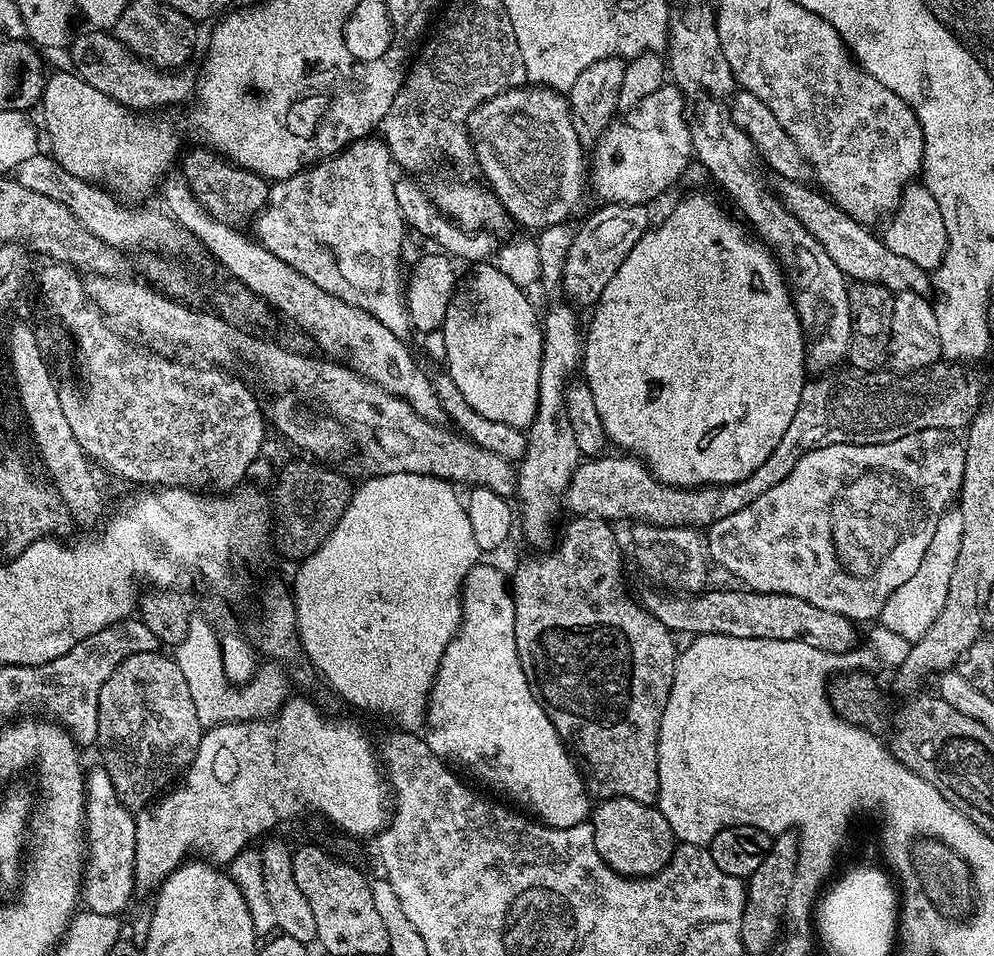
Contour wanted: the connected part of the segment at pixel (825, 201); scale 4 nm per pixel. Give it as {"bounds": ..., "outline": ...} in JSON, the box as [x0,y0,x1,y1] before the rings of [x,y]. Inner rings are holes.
{"bounds":[778,180,934,296],"outline":[[[799,180],[779,181],[778,195],[790,214],[822,242],[826,254],[834,258],[834,263],[838,265],[838,270],[842,270],[849,281],[864,281],[866,283],[878,284],[886,287],[893,294],[898,292],[916,292],[920,296],[928,296],[933,291],[934,284],[930,279],[929,269],[916,266],[910,262],[910,258],[902,258],[899,254],[894,254],[892,250],[884,245],[883,239],[879,235],[872,233],[871,227],[865,226],[860,221],[855,220],[850,214],[828,199],[823,191],[815,187],[808,187]],[[816,191],[816,192],[815,192]]]}

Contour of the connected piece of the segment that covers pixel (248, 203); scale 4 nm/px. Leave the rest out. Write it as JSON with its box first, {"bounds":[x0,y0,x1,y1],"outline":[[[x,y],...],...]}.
{"bounds":[182,146,269,226],"outline":[[[195,146],[183,153],[182,175],[193,191],[195,198],[215,219],[233,226],[244,226],[263,210],[268,201],[269,181],[256,172],[232,163],[211,148]]]}

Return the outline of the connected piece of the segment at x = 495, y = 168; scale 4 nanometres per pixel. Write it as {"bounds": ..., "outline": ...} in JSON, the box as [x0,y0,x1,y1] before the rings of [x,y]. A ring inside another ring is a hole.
{"bounds":[468,86,584,230],"outline":[[[543,86],[506,88],[472,111],[472,115],[468,117],[468,134],[472,138],[472,151],[475,161],[480,162],[480,168],[489,180],[487,183],[490,185],[491,191],[495,192],[496,197],[502,202],[505,212],[515,223],[517,220],[524,228],[543,230],[549,228],[551,224],[565,223],[569,219],[567,216],[579,206],[580,199],[584,196],[584,152],[580,149],[583,148],[582,142],[572,125],[572,109],[569,108],[567,99],[561,93]]]}

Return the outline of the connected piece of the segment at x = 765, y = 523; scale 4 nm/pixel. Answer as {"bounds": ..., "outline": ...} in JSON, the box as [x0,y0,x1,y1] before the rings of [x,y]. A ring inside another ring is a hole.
{"bounds":[706,428,965,621],"outline":[[[946,428],[918,430],[914,434],[906,434],[906,438],[898,438],[898,442],[882,442],[881,444],[835,444],[810,450],[802,458],[798,458],[798,466],[778,482],[762,498],[750,502],[738,514],[730,514],[730,518],[722,518],[722,522],[714,522],[706,532],[708,555],[713,565],[721,564],[732,576],[737,576],[745,589],[754,592],[773,592],[774,594],[790,594],[794,598],[802,598],[814,606],[822,606],[822,610],[834,610],[834,614],[842,614],[847,620],[875,621],[880,615],[882,606],[886,606],[886,598],[907,582],[914,575],[914,570],[922,563],[926,554],[926,546],[930,546],[930,538],[934,538],[934,530],[938,530],[938,518],[957,503],[960,488],[963,486],[963,464],[965,445],[955,440],[953,433]]]}

